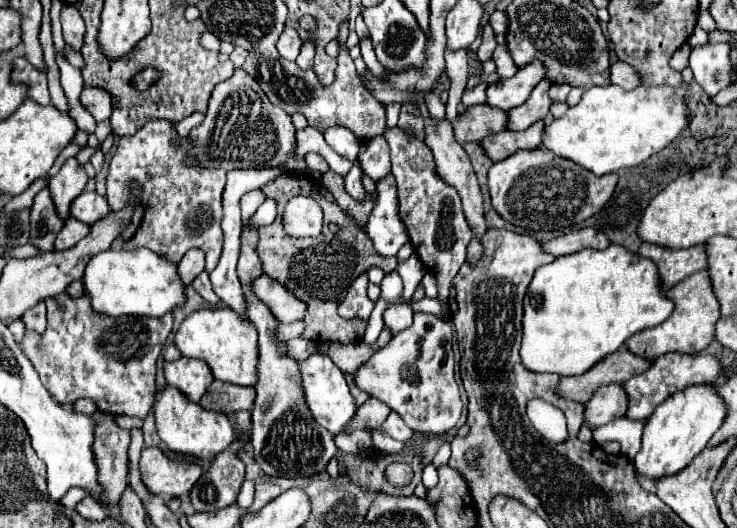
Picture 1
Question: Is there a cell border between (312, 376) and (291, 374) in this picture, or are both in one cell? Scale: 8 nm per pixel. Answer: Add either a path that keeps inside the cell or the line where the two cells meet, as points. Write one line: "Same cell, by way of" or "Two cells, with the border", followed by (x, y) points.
Two cells, with the border (300, 362), (306, 405), (308, 405), (314, 421), (317, 421), (334, 435)

